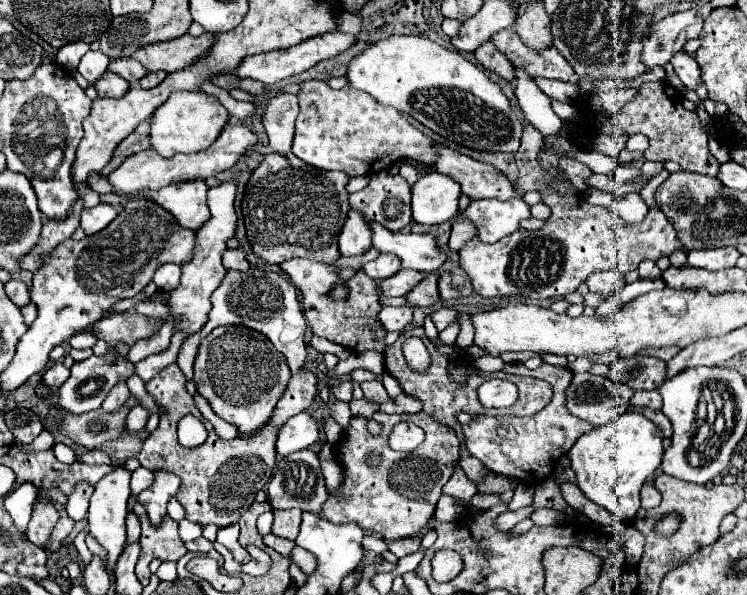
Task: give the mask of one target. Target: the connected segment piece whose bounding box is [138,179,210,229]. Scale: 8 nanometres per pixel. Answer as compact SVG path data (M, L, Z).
M206 179L184 181L178 185L168 185L166 189L158 191L142 191L138 197L150 197L152 201L160 203L166 211L170 211L182 227L200 229L204 221L208 221L208 185Z

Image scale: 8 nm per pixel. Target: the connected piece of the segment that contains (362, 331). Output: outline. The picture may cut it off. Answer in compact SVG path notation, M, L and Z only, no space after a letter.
M290 259L282 263L282 271L288 275L288 279L294 283L296 289L302 293L302 305L304 305L304 315L306 321L312 329L314 335L324 337L332 343L340 343L352 351L380 351L384 353L384 343L382 337L386 329L378 321L378 313L382 309L376 293L376 281L366 277L364 271L358 271L346 285L350 289L346 301L330 301L328 291L340 281L336 275L336 269L320 263L320 261L310 261L310 259Z

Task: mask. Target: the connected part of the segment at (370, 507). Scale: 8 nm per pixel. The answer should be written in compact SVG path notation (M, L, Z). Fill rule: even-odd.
M376 411L372 417L382 423L382 433L378 437L372 437L368 433L366 417L352 417L350 427L344 431L338 451L344 469L342 491L346 495L346 503L336 503L336 499L330 497L324 503L322 513L328 521L336 525L346 525L354 521L364 531L368 529L374 535L384 537L386 541L412 537L420 533L420 529L426 527L426 523L434 515L436 503L442 495L442 487L452 477L454 467L460 459L460 439L456 437L456 431L452 427L434 421L430 415L422 411L414 415L386 415L382 411ZM400 421L412 421L418 427L422 427L426 433L424 443L410 453L392 451L388 445L388 435L392 427ZM370 451L382 455L382 465L378 469L370 469L364 463Z

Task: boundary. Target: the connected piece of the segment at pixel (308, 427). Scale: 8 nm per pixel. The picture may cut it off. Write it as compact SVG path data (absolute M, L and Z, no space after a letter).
M298 413L290 417L278 433L276 451L284 457L294 451L306 449L320 441L320 421L316 421L310 413Z

